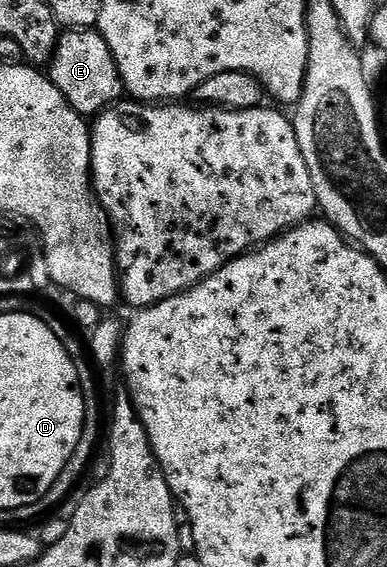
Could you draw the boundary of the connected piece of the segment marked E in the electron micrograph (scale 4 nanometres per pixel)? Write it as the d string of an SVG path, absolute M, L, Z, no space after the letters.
M96 28L65 29L56 42L56 51L46 67L46 73L58 88L58 92L62 92L68 103L85 116L95 116L109 106L115 106L126 94L118 64L114 64L114 56Z

